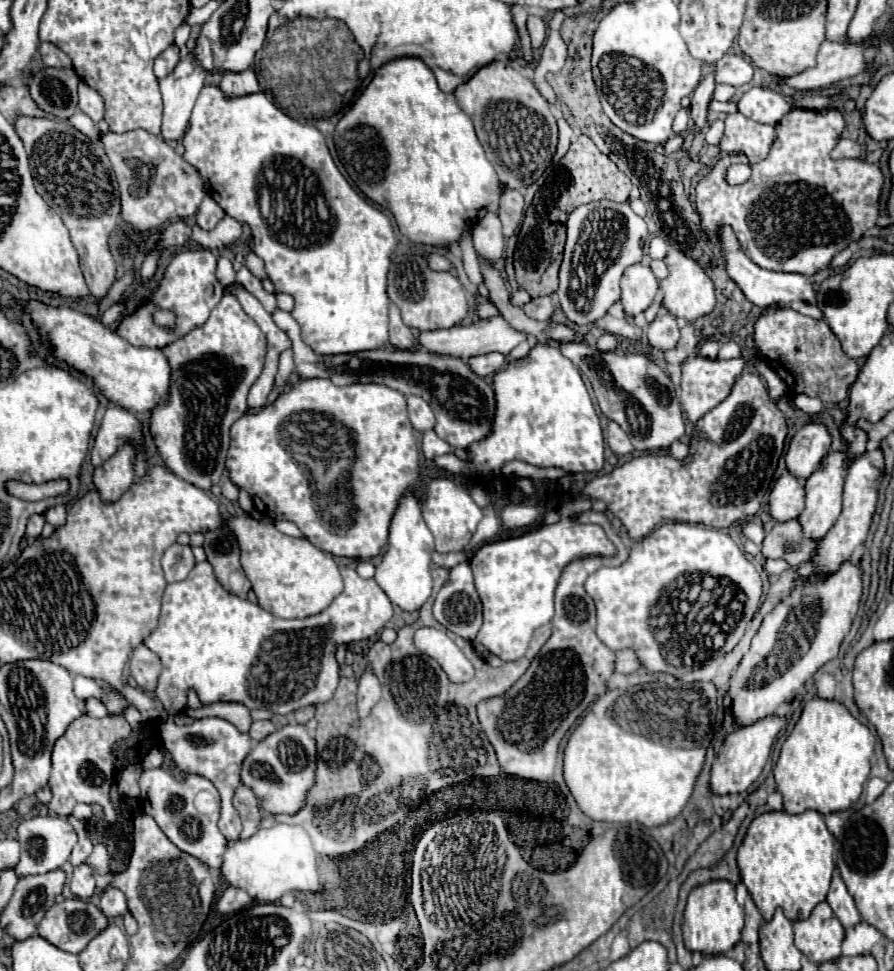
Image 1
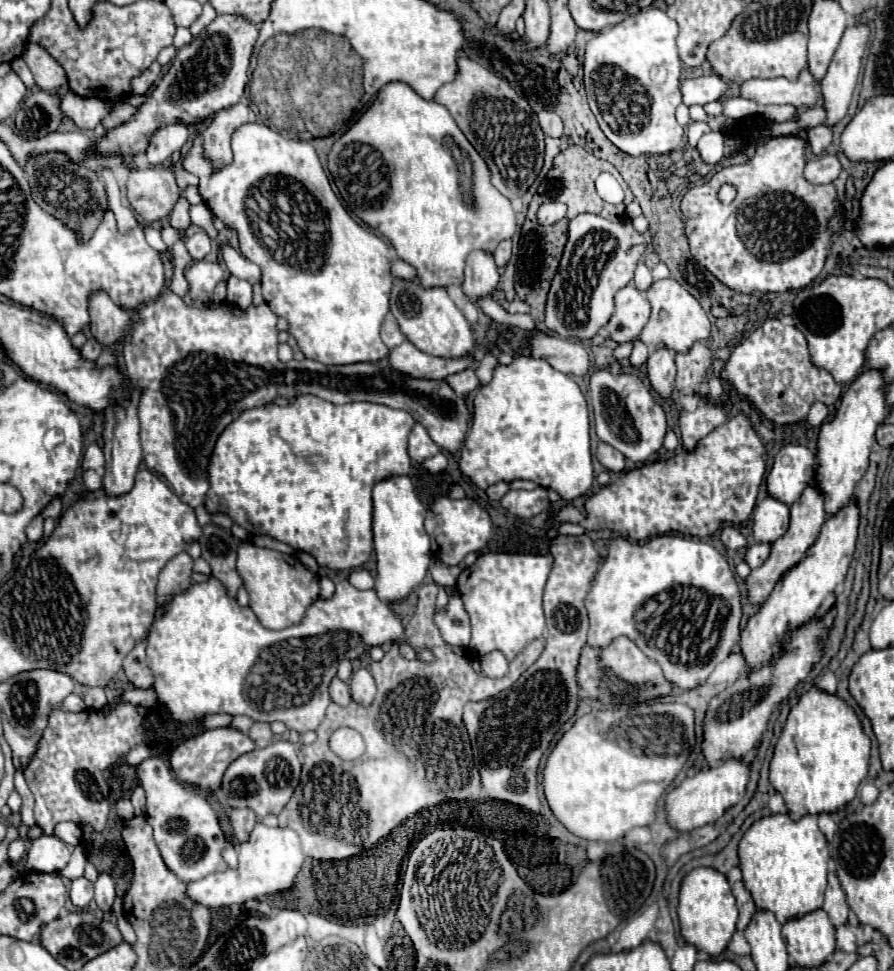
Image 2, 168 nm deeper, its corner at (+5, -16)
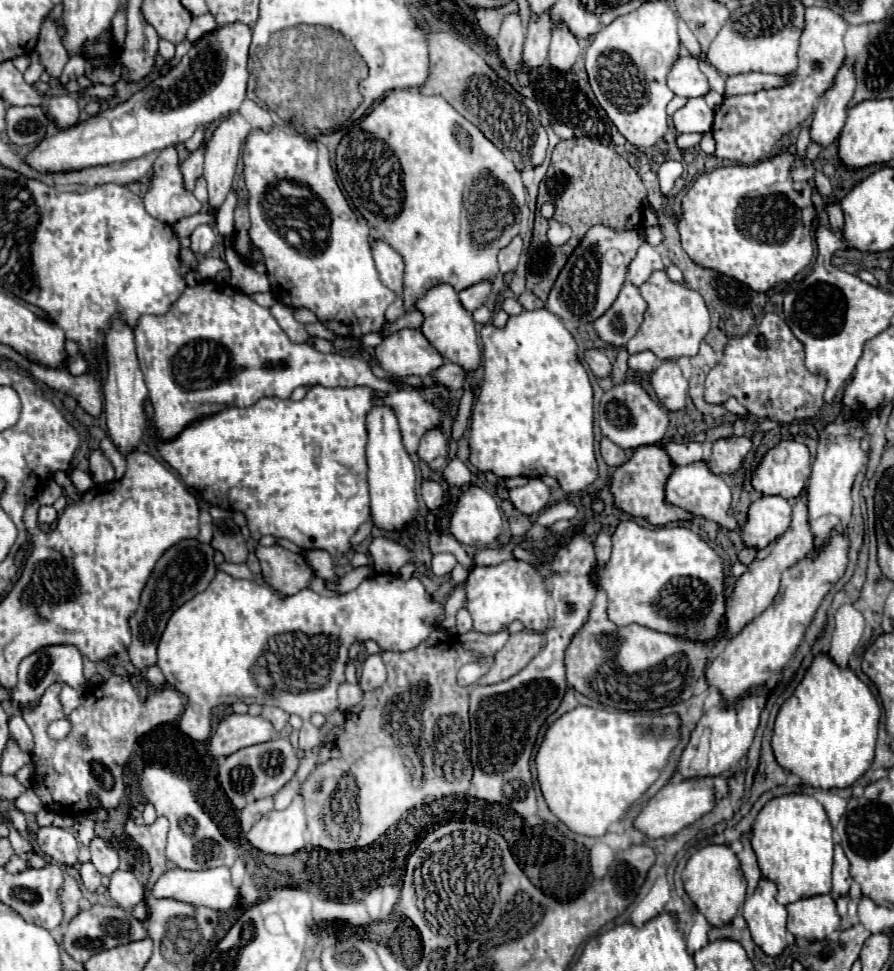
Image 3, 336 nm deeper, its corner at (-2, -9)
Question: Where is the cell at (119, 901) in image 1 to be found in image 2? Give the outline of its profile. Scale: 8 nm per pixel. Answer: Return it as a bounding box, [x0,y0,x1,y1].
[95,874,115,914]

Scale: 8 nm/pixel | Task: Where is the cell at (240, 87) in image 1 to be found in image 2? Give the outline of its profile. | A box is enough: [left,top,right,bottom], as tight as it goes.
[203,102,251,166]

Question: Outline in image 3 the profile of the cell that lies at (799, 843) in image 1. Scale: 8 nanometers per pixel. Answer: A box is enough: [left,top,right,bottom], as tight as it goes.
[752,793,832,905]

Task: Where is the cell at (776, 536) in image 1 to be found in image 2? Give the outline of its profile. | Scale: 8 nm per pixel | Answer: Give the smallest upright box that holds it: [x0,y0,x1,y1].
[745,542,771,568]

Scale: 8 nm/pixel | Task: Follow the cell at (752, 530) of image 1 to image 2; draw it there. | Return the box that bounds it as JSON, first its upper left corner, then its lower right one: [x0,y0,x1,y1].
[721,526,747,550]

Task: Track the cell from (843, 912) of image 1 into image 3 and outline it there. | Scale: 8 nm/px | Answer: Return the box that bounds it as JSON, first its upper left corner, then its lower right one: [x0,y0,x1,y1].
[832,845,852,899]

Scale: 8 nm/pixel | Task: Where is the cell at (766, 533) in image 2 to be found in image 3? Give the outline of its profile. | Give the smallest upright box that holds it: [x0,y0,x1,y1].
[742,495,792,549]

